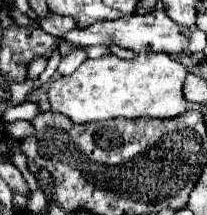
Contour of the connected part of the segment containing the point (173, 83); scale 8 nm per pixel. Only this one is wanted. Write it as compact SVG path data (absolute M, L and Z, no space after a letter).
M144 52L132 60L120 60L114 54L98 60L86 60L70 76L60 76L50 84L50 112L70 118L74 124L88 124L110 118L174 118L186 112L182 84L188 68L172 60L168 54Z

